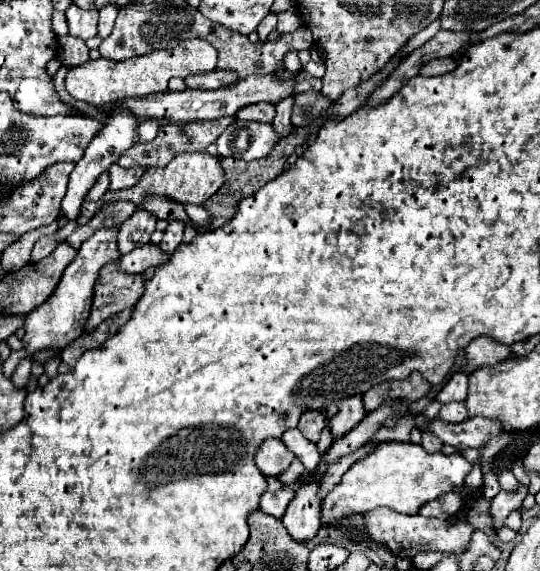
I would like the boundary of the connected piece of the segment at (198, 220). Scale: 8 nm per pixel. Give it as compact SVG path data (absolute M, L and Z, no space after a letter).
M190 203L190 205L186 207L186 213L188 213L188 217L190 217L196 225L202 225L202 227L204 227L204 225L210 221L210 215L208 215L208 211L206 211L204 207L196 207L196 205Z

